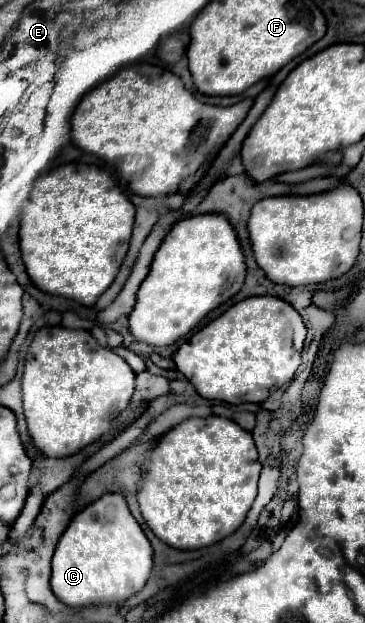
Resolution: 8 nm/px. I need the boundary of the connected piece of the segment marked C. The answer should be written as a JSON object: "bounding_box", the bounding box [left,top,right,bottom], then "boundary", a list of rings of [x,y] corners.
{"bounding_box":[52,493,152,607],"boundary":[[[106,493],[94,503],[86,505],[80,513],[74,515],[68,529],[62,533],[54,557],[52,557],[52,591],[70,607],[86,607],[92,603],[124,601],[144,587],[152,571],[152,545],[146,539],[142,527],[132,517],[128,503],[122,493]]]}

